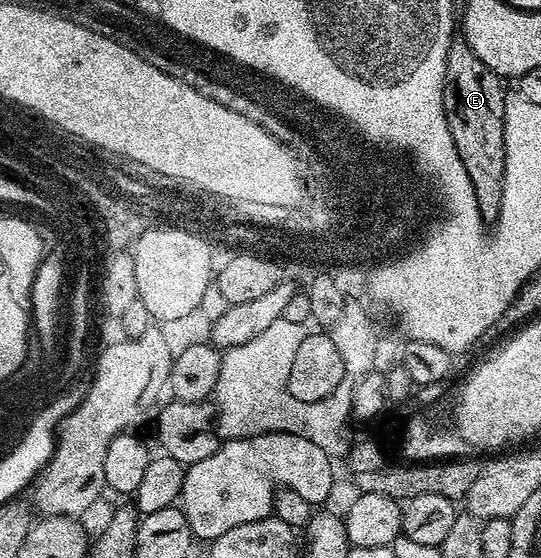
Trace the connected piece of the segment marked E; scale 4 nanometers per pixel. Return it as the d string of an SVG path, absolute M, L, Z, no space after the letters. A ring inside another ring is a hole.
M461 38L452 39L446 52L445 82L443 83L443 109L458 156L462 160L470 181L473 182L474 196L477 198L478 209L481 210L484 223L491 224L498 219L500 212L501 190L503 189L504 172L504 106L507 94L503 92L502 79L487 66L472 48Z

